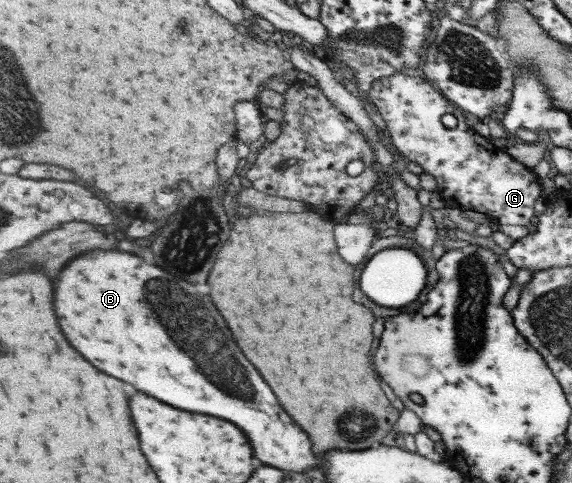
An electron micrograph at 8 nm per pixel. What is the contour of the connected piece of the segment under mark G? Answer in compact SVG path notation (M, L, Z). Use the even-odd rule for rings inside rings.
M398 73L378 78L370 95L387 123L397 150L435 178L437 191L448 206L458 207L464 212L474 209L480 213L488 213L499 225L527 226L534 221L534 217L537 217L536 203L540 197L547 196L547 190L542 188L543 179L540 175L537 175L533 168L516 160L508 153L507 148L500 149L491 137L482 137L480 133L471 129L468 125L467 112L451 102L432 81L424 77L414 75L406 77ZM448 113L452 113L459 120L457 128L450 129L444 125L442 119Z

